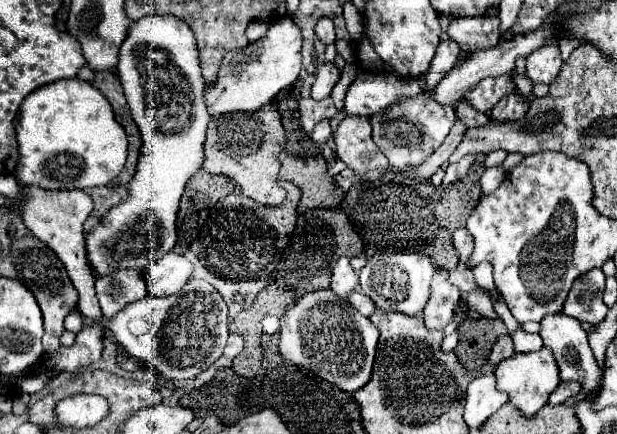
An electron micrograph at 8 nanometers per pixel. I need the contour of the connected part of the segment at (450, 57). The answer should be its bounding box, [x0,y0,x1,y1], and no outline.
[419,40,461,92]

